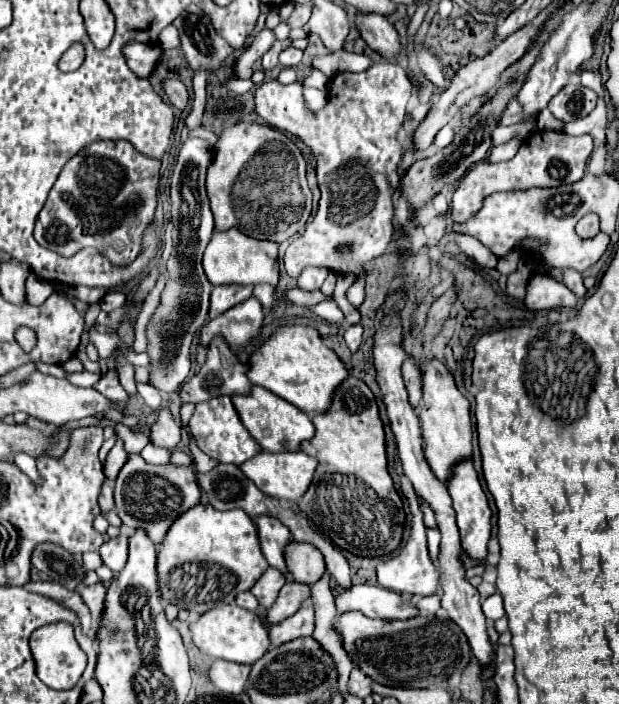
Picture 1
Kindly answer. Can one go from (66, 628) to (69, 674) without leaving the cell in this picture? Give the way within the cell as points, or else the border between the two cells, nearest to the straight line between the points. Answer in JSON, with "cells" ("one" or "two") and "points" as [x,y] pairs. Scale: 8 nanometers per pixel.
{"cells":"one","points":[[78,666]]}

